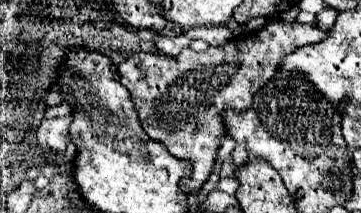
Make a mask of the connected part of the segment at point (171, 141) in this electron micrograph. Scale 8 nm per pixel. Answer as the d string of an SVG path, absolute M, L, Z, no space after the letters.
M271 20L257 32L233 38L217 48L209 46L201 54L191 48L183 48L177 56L165 56L161 52L135 52L117 66L121 84L129 90L147 136L165 144L173 156L193 164L191 174L181 180L181 192L199 194L201 186L209 178L215 166L217 150L225 136L221 112L247 110L253 94L279 72L281 60L289 52L305 44L315 44L325 36L327 34L315 24Z

